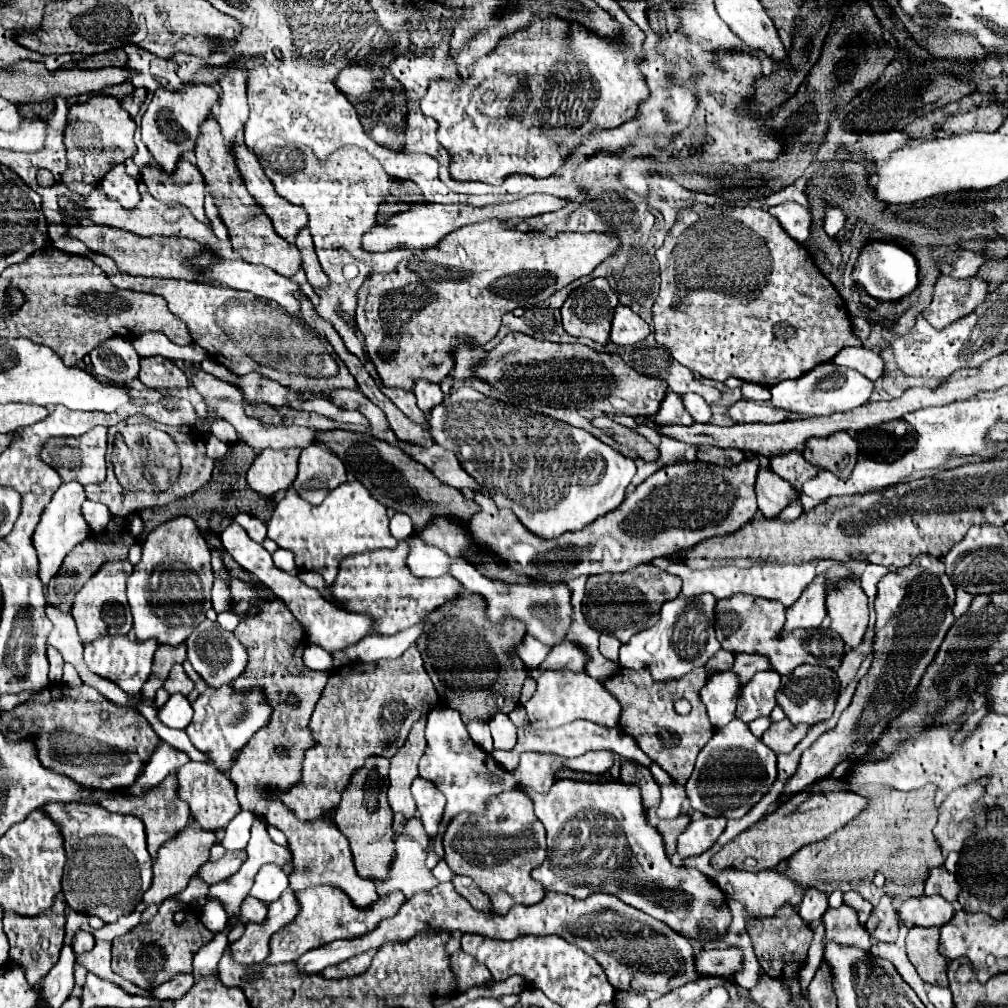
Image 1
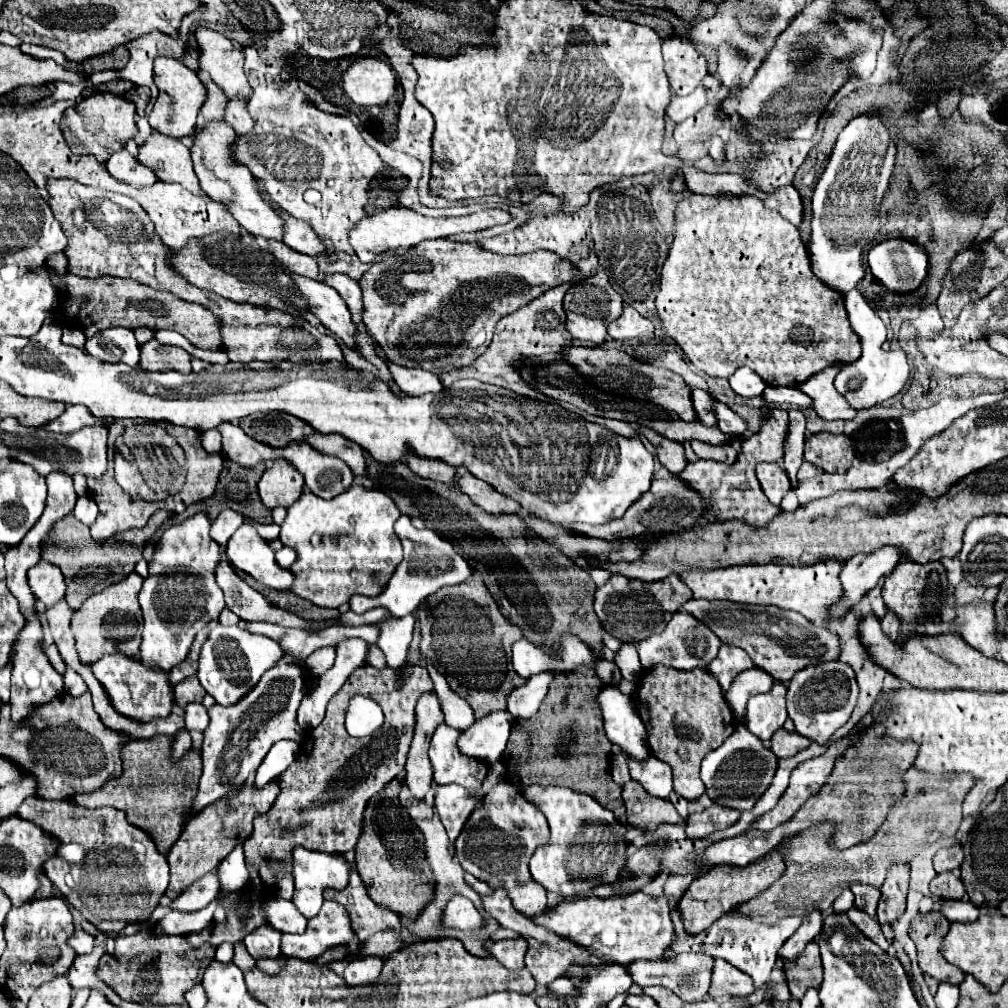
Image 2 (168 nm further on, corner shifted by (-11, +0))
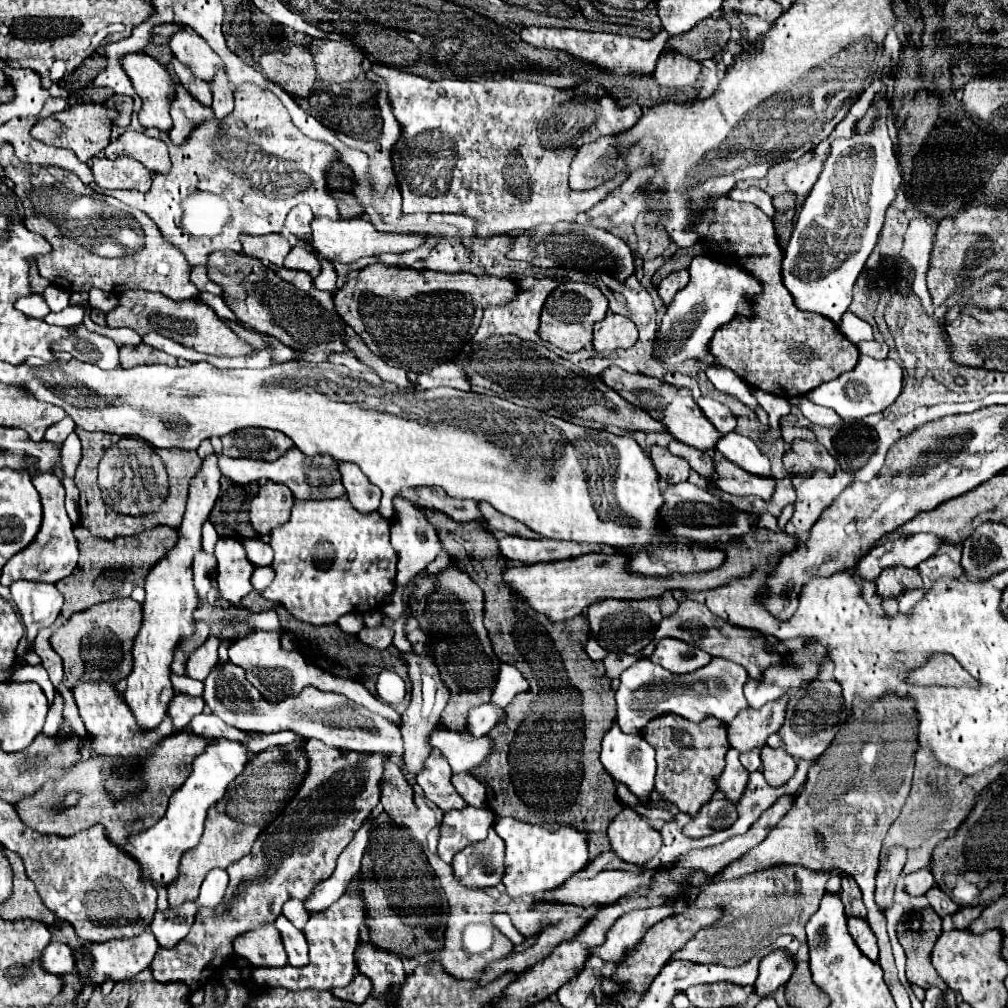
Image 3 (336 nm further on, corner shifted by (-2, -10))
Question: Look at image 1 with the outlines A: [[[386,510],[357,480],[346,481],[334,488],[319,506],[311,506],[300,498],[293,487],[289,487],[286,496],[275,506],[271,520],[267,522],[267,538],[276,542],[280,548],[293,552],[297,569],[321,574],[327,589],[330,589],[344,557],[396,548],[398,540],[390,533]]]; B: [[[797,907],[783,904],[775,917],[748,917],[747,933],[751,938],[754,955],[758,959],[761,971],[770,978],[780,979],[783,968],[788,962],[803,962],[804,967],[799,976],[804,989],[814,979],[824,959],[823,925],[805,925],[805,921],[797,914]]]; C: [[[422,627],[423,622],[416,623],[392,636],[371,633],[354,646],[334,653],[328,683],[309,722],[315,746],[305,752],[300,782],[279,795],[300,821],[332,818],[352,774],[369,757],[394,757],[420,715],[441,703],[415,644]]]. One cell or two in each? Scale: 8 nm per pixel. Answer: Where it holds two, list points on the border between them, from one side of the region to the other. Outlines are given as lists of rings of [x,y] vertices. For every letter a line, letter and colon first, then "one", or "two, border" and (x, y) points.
A: one
B: two, border (812, 926), (813, 936), (804, 964)
C: two, border (414, 643), (395, 658), (380, 658), (374, 661), (352, 660), (340, 664), (331, 671)

